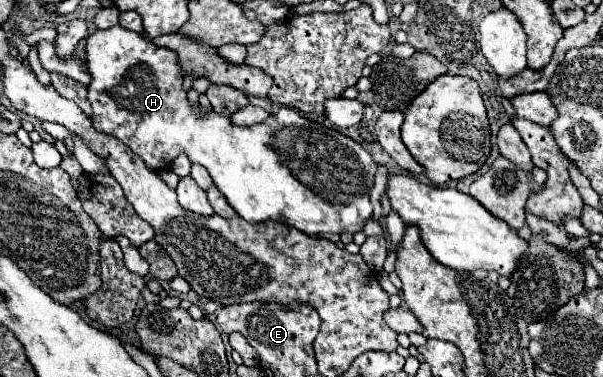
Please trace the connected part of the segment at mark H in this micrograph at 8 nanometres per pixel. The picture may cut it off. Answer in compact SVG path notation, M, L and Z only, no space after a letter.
M122 26L96 30L92 36L88 36L86 62L92 74L88 100L92 104L92 122L96 130L122 140L144 160L150 170L164 170L164 162L170 164L180 152L186 152L192 162L206 166L218 190L244 220L276 220L294 226L308 236L326 232L354 234L364 228L368 218L372 218L370 190L376 162L372 160L370 152L352 138L312 122L292 108L280 108L276 114L270 114L268 124L254 124L248 128L232 126L228 118L214 112L198 116L200 106L192 106L186 98L186 92L182 90L182 74L176 54L154 46L146 36Z

